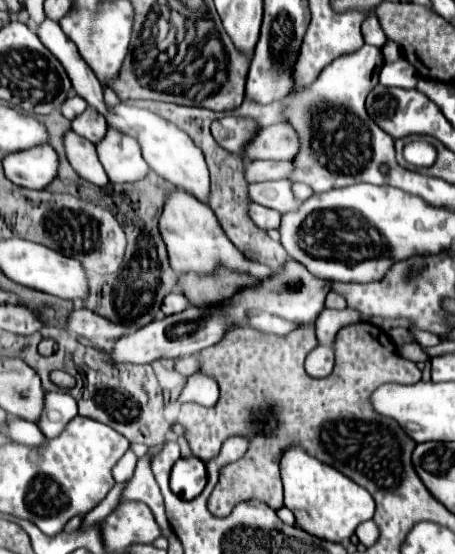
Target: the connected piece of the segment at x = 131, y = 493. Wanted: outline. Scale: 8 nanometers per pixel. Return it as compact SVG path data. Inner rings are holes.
M150 449L150 453L138 461L134 477L126 483L126 487L120 495L120 503L122 501L146 501L146 505L150 507L162 529L162 535L168 538L172 531L166 517L163 496L160 493L160 487L156 485L156 481L152 477L152 471L150 471L152 453L154 453L154 449Z

